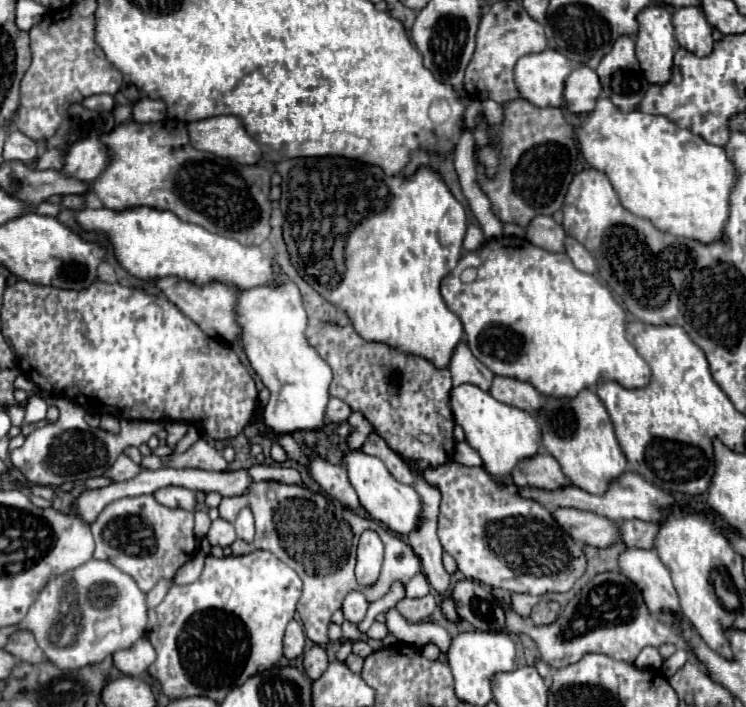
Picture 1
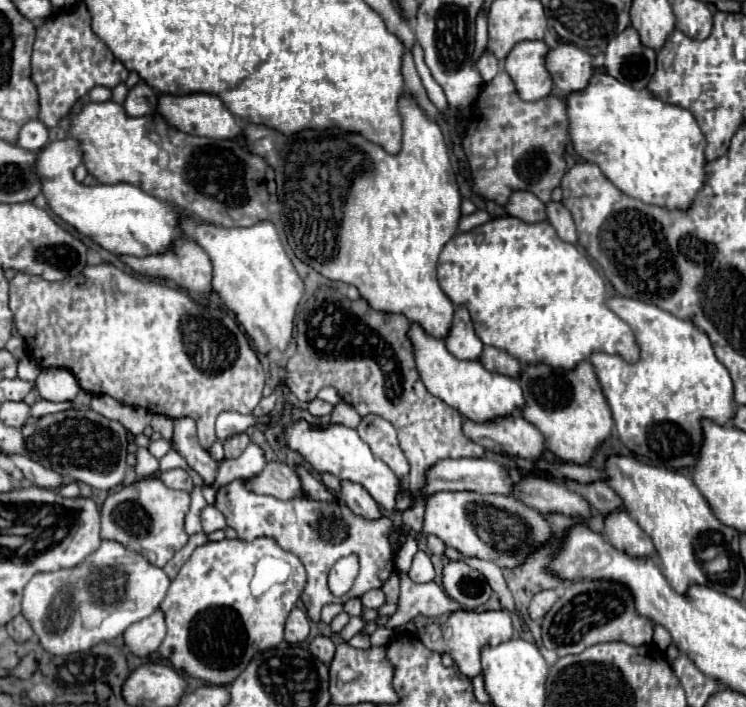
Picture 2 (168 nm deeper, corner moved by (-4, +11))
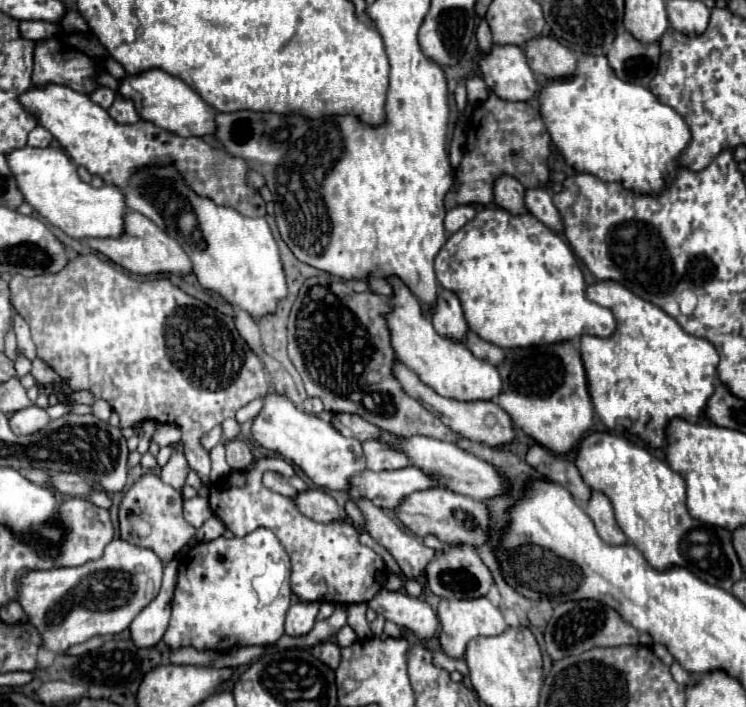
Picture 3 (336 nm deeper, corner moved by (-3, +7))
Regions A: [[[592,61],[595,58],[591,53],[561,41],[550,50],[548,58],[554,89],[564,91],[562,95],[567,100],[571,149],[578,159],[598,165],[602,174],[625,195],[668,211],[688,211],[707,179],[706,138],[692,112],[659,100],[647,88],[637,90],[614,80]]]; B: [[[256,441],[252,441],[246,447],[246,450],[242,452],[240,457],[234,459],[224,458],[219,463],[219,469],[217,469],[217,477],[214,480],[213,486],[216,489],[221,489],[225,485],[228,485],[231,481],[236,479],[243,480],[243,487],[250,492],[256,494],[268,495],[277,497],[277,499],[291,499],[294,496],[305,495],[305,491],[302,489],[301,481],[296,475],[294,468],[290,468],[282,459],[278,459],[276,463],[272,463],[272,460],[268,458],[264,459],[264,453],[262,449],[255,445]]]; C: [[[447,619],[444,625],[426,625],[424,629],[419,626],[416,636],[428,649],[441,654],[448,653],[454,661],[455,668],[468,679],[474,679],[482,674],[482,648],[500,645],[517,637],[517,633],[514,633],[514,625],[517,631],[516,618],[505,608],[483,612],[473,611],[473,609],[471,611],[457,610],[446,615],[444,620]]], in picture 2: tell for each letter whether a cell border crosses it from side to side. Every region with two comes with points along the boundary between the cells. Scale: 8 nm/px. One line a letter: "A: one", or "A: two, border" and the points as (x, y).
A: two, border (598, 67), (593, 72), (589, 83), (583, 89), (569, 93), (565, 97)
B: two, border (269, 460), (257, 473), (242, 479)
C: one

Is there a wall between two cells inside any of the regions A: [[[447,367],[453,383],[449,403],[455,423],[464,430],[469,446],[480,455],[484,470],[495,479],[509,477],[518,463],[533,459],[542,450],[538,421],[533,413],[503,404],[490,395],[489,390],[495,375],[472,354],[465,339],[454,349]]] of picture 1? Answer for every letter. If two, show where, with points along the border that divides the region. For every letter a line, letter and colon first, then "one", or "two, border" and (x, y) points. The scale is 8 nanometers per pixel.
A: two, border (453, 387), (460, 383), (468, 382), (474, 383), (488, 391)

